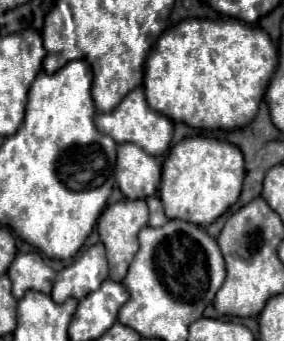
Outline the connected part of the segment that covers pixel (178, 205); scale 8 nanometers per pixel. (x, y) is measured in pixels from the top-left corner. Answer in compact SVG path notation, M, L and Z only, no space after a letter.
M203 136L185 138L171 148L163 164L159 198L163 202L165 216L169 220L185 220L197 226L207 226L237 202L243 178L245 162L241 150L235 144Z

